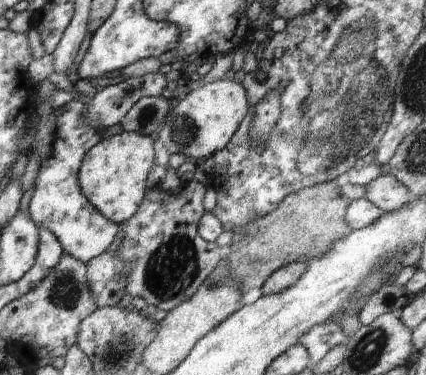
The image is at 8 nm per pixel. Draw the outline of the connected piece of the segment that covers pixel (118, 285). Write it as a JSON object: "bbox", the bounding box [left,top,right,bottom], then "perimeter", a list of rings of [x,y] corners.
{"bbox":[85,249,127,308],"perimeter":[[[106,249],[102,255],[85,262],[86,277],[98,308],[116,306],[127,295],[126,265]]]}

